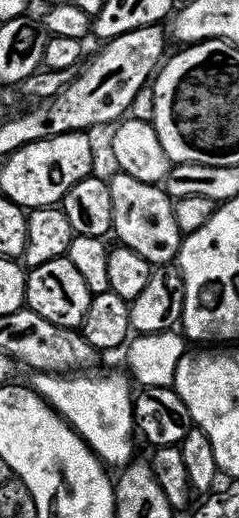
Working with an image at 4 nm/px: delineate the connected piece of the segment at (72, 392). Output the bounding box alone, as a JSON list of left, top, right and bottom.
[32,372,136,466]

